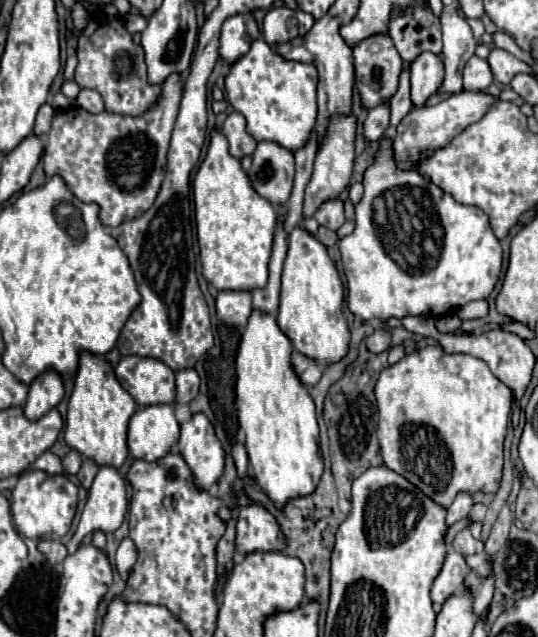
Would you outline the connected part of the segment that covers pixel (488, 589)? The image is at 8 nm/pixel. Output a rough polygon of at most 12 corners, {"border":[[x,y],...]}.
{"border":[[493,574],[486,577],[473,600],[473,611],[481,616],[495,590]]}

